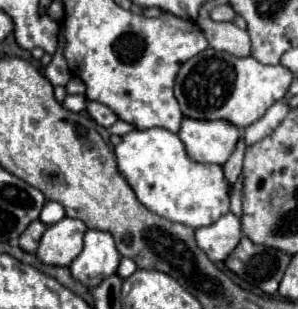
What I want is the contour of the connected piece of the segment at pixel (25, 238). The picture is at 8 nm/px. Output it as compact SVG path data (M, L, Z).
M32 221L32 223L28 225L28 229L20 235L20 247L22 247L24 251L28 251L28 253L36 253L44 229L46 229L46 225L44 225L42 221Z

